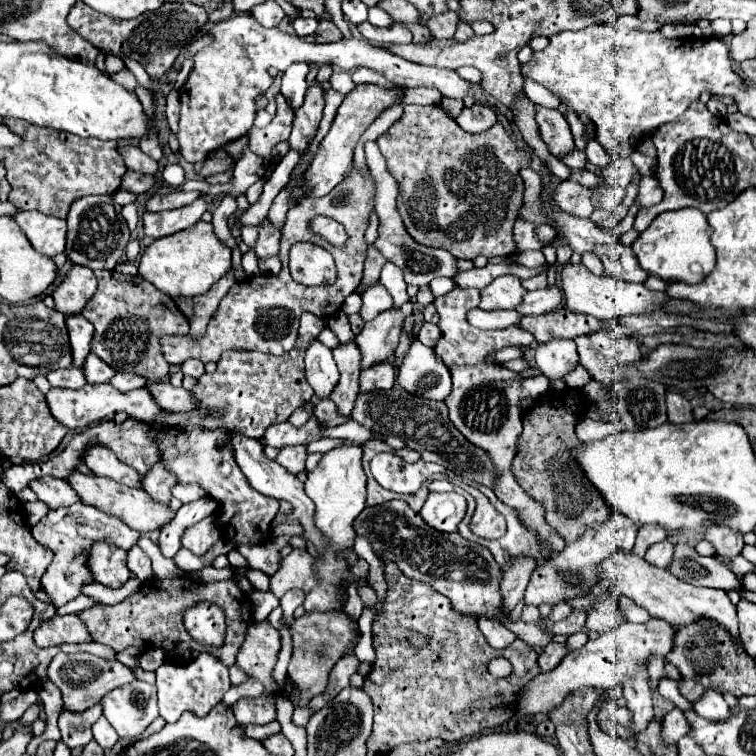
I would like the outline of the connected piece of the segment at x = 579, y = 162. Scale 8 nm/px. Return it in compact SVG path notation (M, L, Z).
M573 150L569 156L565 156L563 160L569 168L585 168L587 164L587 158L585 158L585 152L579 152L579 150Z

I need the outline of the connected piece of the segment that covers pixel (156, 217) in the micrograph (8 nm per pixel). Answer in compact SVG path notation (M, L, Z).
M199 196L189 206L183 206L183 208L177 208L177 210L145 212L143 214L145 236L163 238L163 236L171 236L171 234L175 234L179 230L185 230L185 228L193 226L195 222L199 222L201 214L205 210L207 210L207 202L203 200L203 196Z

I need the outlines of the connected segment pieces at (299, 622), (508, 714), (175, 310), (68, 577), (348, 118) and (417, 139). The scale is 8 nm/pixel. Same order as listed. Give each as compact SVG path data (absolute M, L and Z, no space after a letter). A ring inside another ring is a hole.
M305 612L301 618L293 620L293 624L289 626L291 640L293 640L293 654L291 654L291 662L287 666L287 676L299 690L297 700L293 702L295 708L305 706L313 696L317 696L317 694L321 694L321 690L325 690L331 668L345 654L347 644L355 638L353 636L355 626L357 624L345 612L325 612L325 614Z
M381 556L379 560L387 582L381 608L369 582L357 586L363 608L375 610L371 628L375 660L363 682L363 692L371 698L374 708L373 729L366 743L368 750L387 754L399 744L431 738L457 742L481 730L495 730L513 718L519 692L541 672L537 652L521 640L515 640L505 650L487 646L475 616L453 610L449 598L435 592L429 584L405 578L395 562ZM411 632L421 632L429 638L429 644L413 648L409 642ZM497 656L505 656L513 664L511 676L497 680L487 672L489 660Z
M97 270L95 272L99 288L97 294L87 302L83 316L95 326L93 342L91 342L91 352L97 354L103 362L113 366L117 372L131 372L147 378L149 382L157 382L169 374L169 364L161 354L161 344L159 336L165 334L189 334L189 320L187 316L179 310L177 302L169 298L167 294L161 294L151 282L145 282L141 276L125 276L115 270Z
M77 502L69 508L49 510L39 520L39 524L35 528L31 528L31 534L37 542L41 542L49 550L53 550L53 562L49 564L49 570L41 578L41 586L47 592L47 596L53 600L55 608L77 598L81 594L81 586L87 582L93 582L91 572L87 570L87 562L85 562L91 542L105 540L115 546L121 546L123 550L129 550L129 546L135 546L141 536L135 530L131 530L129 526L125 526L125 522L121 522L121 518L105 514L105 512L97 510L95 506L87 506L81 502Z
M373 84L357 86L353 92L349 92L345 96L345 100L339 106L337 116L331 124L331 130L321 140L319 150L317 150L313 162L309 164L307 172L305 172L305 178L309 184L309 196L319 198L319 196L329 194L337 184L341 184L341 180L345 180L351 174L351 168L353 168L351 158L353 158L353 150L355 150L359 136L383 110L393 106L397 98L403 98L403 90L383 90L383 88L373 86Z
M407 104L399 124L393 124L387 134L379 136L377 144L387 160L389 172L399 184L397 210L407 232L419 244L445 248L455 258L463 260L475 260L477 256L491 260L515 254L513 222L523 206L525 190L519 168L529 166L529 156L523 148L515 146L501 124L481 134L469 134L441 106Z

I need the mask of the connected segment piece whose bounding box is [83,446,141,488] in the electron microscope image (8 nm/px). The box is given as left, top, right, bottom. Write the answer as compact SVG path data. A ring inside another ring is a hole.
M93 446L87 454L85 454L85 464L97 474L97 476L107 476L111 480L117 480L125 486L131 486L131 488L141 488L141 476L129 468L127 464L119 462L117 456L103 448L103 446Z

